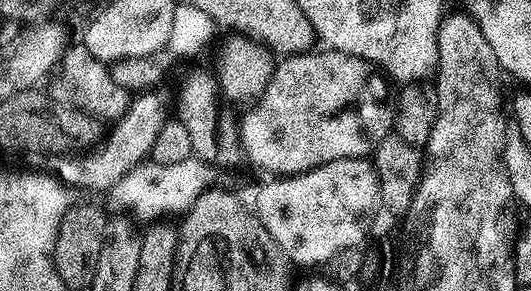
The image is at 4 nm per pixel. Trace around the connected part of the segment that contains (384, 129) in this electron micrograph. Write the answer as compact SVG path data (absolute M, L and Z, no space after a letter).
M326 47L319 51L311 51L309 53L296 53L293 55L286 55L281 58L274 66L274 74L272 79L268 83L268 87L262 92L260 100L257 102L256 111L247 115L246 119L242 119L241 134L242 143L246 152L246 158L250 163L259 165L262 169L267 169L270 175L291 175L304 173L309 169L320 167L322 164L330 163L333 160L338 159L352 159L353 157L369 158L377 149L378 144L384 140L384 138L391 136L392 126L394 123L395 110L390 109L381 101L382 89L378 85L374 85L374 77L372 72L372 66L370 62L360 59L359 57L353 57L347 53L337 53L336 50Z

